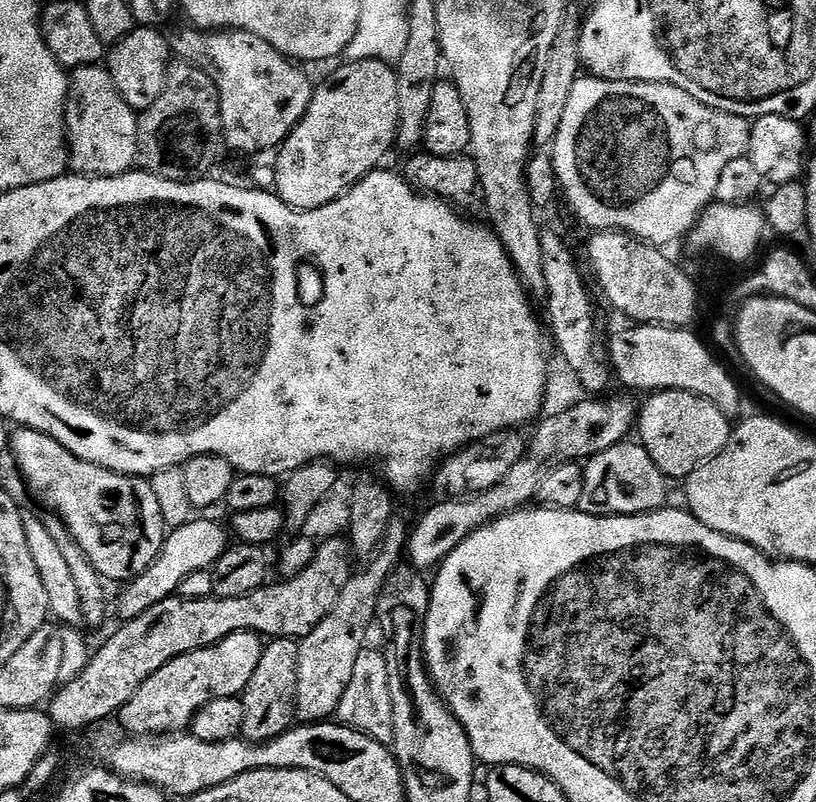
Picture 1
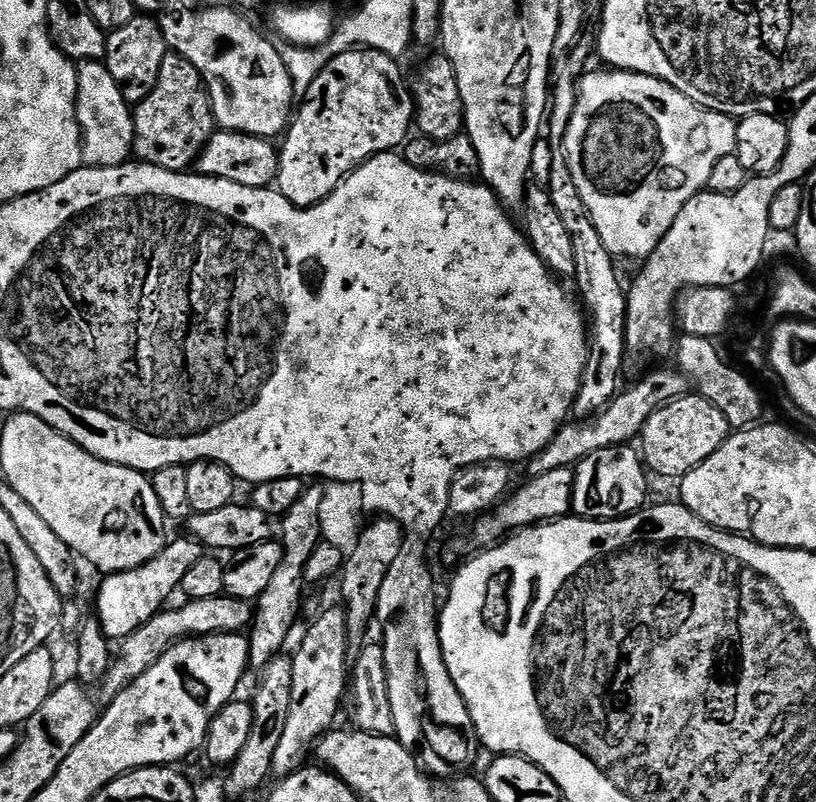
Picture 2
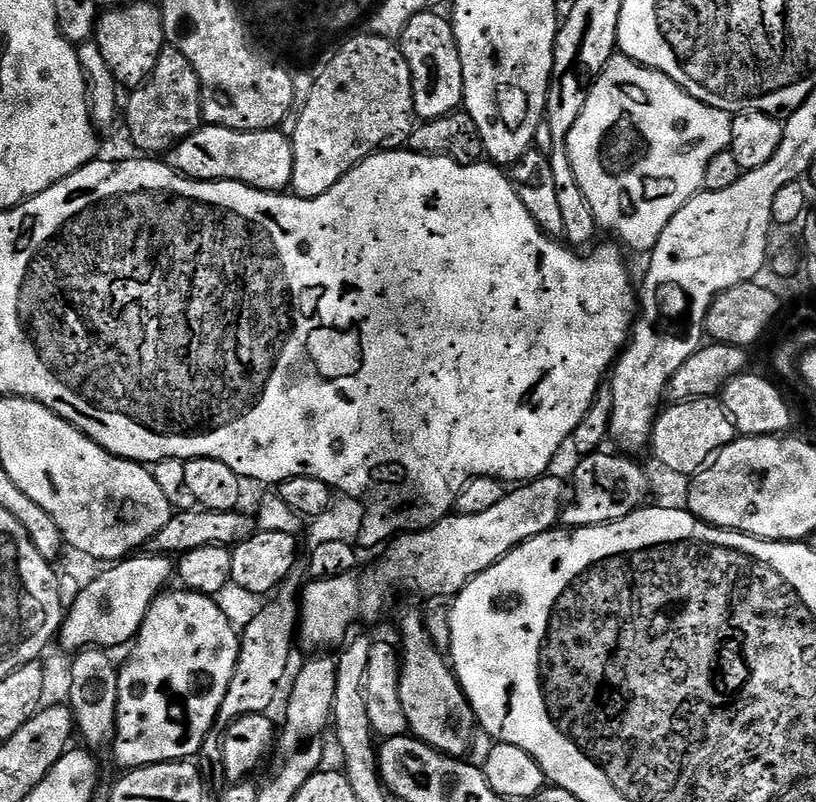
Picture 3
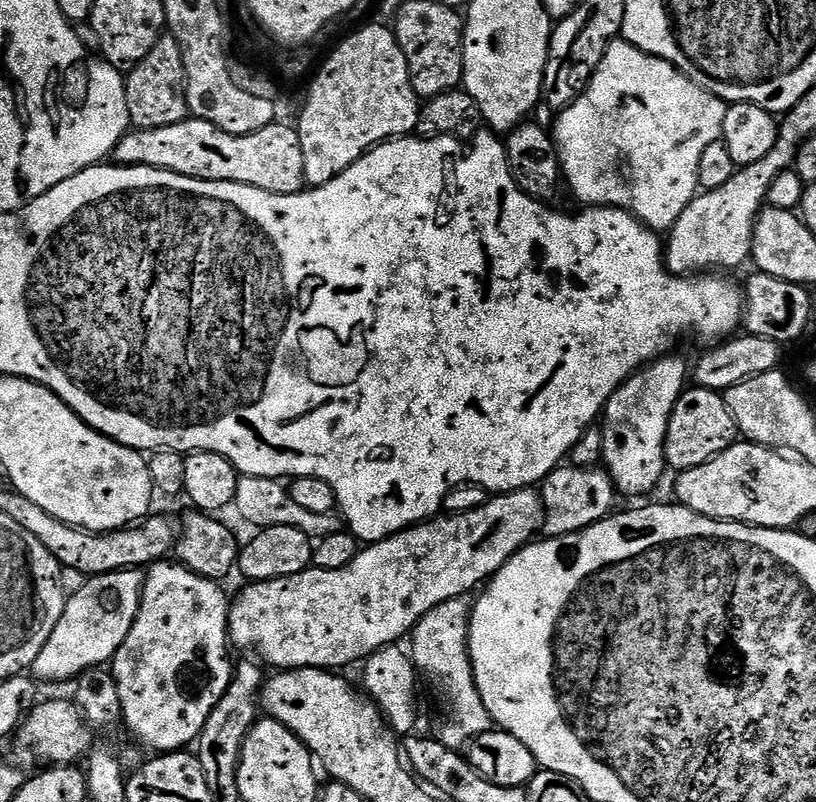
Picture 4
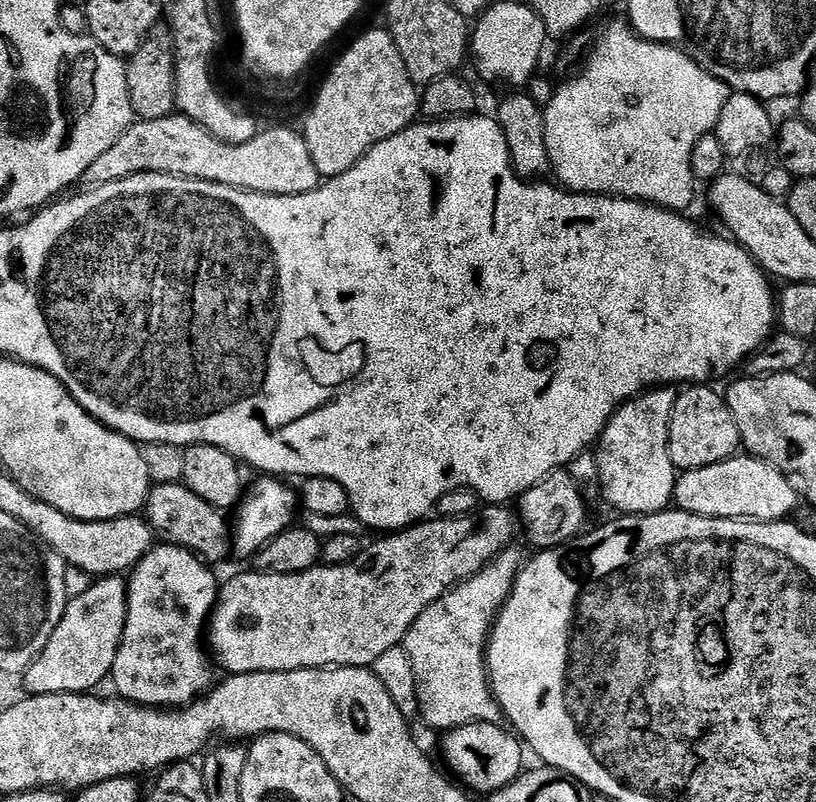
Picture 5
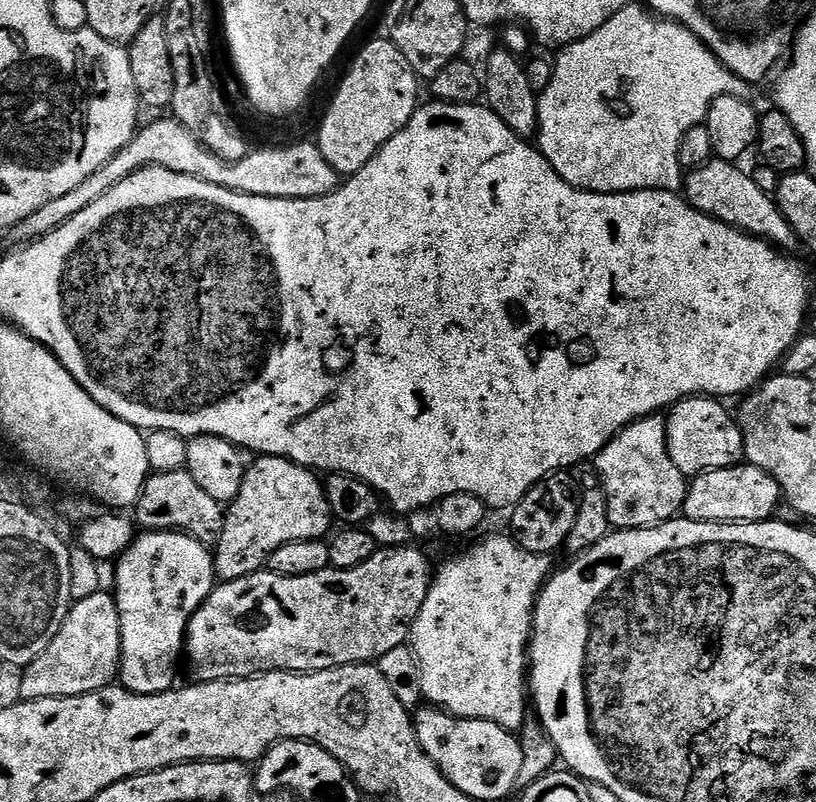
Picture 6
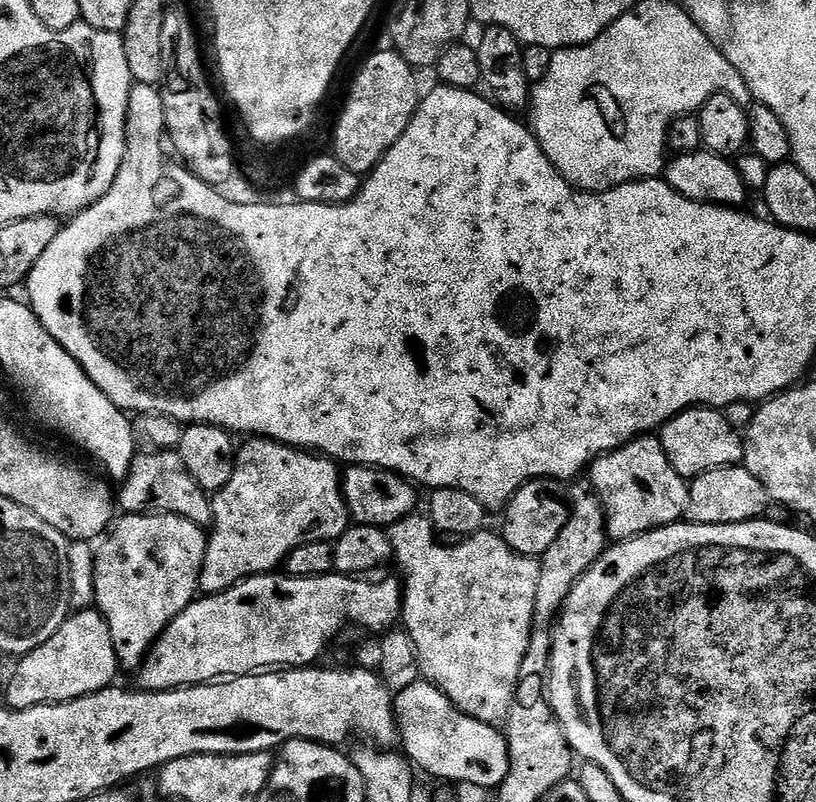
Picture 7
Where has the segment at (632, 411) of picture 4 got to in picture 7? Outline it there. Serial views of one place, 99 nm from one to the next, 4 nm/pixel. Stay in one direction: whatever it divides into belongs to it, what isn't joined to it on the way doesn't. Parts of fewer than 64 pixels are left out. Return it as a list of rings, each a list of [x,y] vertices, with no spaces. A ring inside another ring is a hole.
[[[652,434],[639,436],[624,447],[617,448],[615,452],[597,456],[590,465],[590,479],[604,507],[608,539],[612,542],[629,540],[644,532],[652,532],[656,528],[665,528],[667,524],[679,524],[685,519],[688,511],[689,481],[682,479],[678,470],[670,466],[659,439]]]

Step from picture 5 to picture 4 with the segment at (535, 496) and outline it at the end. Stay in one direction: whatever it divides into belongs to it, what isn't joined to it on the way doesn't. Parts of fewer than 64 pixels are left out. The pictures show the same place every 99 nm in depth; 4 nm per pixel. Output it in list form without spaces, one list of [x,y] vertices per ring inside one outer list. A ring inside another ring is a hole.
[[[561,466],[555,468],[539,485],[538,491],[544,499],[542,532],[548,538],[569,536],[604,520],[613,511],[612,503],[618,499],[616,486],[611,476],[599,467]]]

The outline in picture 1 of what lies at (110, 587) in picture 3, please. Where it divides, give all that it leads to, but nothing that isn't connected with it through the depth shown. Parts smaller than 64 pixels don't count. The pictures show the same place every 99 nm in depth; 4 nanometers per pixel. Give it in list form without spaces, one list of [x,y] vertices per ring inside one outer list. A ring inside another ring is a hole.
[[[193,518],[187,524],[171,529],[164,537],[164,545],[158,554],[156,561],[147,568],[140,576],[127,581],[123,585],[124,593],[120,596],[120,617],[121,621],[133,620],[138,618],[138,614],[142,614],[146,610],[150,610],[150,606],[158,606],[158,602],[162,602],[168,596],[175,596],[180,591],[180,583],[186,578],[190,578],[190,574],[195,572],[207,572],[222,558],[222,554],[227,552],[230,547],[230,532],[227,527],[224,528],[220,524],[215,524],[212,520],[199,520]]]

